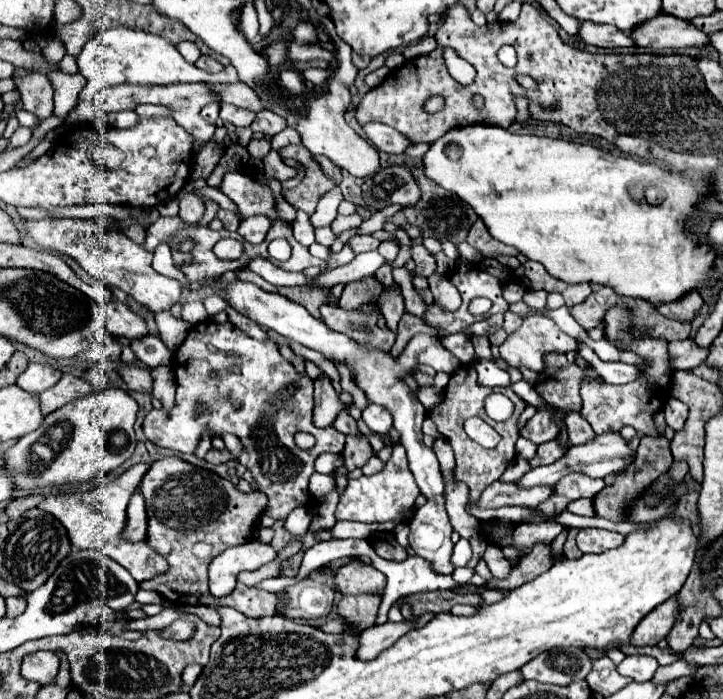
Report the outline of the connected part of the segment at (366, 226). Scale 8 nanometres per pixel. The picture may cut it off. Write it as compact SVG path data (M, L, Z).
M399 204L383 208L379 212L373 214L370 219L362 222L359 227L358 235L371 235L375 231L383 229L383 225L387 221L388 217L394 215L398 211L401 211L403 208L404 206Z

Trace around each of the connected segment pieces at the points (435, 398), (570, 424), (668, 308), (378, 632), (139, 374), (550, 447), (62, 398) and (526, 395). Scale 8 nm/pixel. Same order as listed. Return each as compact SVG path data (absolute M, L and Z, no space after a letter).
M433 386L419 388L419 402L423 402L425 408L435 408L441 402L441 398L443 398L443 394Z
M577 412L567 414L565 424L567 424L569 436L573 436L573 446L577 446L579 442L589 442L591 438L595 438L595 432L593 432L593 428L589 426L589 422L583 420Z
M693 290L691 294L685 294L683 298L679 298L679 302L663 302L663 306L659 306L661 314L667 318L677 318L677 320L685 320L691 322L695 318L695 312L703 306L703 298L697 290Z
M413 616L411 620L401 620L401 622L385 622L385 624L375 624L371 628L365 628L359 636L359 650L357 656L363 660L371 660L375 658L381 650L389 648L393 642L397 642L403 634L407 634L407 630L415 628L415 620L417 616Z
M121 366L119 374L127 382L131 390L143 392L143 394L153 394L153 376L151 368L137 368L137 366Z
M551 440L551 442L545 442L545 444L539 444L537 446L537 454L529 460L531 468L533 466L543 466L543 464L551 464L555 460L559 460L563 456L563 448L557 440Z
M63 374L55 386L51 386L39 394L39 404L41 404L43 414L49 414L51 410L61 408L63 404L71 402L73 398L79 398L81 394L89 394L91 390L93 390L93 386L89 386L85 380L71 376L71 374Z
M521 380L521 382L511 384L511 388L513 388L515 394L517 394L519 398L523 398L527 404L533 404L537 410L543 410L543 400L539 398L537 390L535 390L531 384L527 384L525 380Z

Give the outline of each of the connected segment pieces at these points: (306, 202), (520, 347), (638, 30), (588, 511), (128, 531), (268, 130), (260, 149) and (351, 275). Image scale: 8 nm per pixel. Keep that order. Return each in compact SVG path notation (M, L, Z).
M303 144L283 146L283 148L279 150L279 156L293 156L295 160L299 160L299 162L305 166L307 174L305 174L303 182L301 182L299 186L295 186L293 190L283 192L283 196L285 196L285 200L287 200L291 206L295 206L295 208L299 208L299 210L303 210L303 212L307 212L307 214L311 216L311 214L315 212L315 206L317 206L319 198L321 198L323 194L327 194L331 188L337 186L335 180L329 178L329 176L321 170L321 166L319 166L319 164L315 162L315 158L303 148Z
M541 314L527 316L527 318L523 320L521 328L515 330L513 334L509 334L507 340L499 346L499 354L501 354L501 358L503 358L509 366L513 366L513 368L525 366L525 368L529 368L529 370L535 370L537 374L541 374L545 356L547 356L549 352L569 354L569 352L573 352L573 350L577 350L575 338L567 336L565 332L561 332L561 330L557 328L557 324L555 324L551 318L541 316Z
M661 14L651 22L643 22L643 26L635 26L635 30L627 32L633 42L641 48L665 50L665 48L687 48L687 46L705 46L707 34L695 28L687 20L679 20L669 14Z
M573 500L567 504L567 510L573 514L579 514L579 516L595 516L591 500Z
M141 492L133 494L127 508L127 522L123 528L123 538L127 542L141 542L147 534L147 514L145 514L145 500Z
M263 110L257 114L255 122L251 124L251 130L253 132L261 132L261 134L277 134L285 128L285 120L279 116L279 114L273 114L271 110Z
M265 138L249 142L249 154L255 156L255 158L265 158L269 154L269 150L271 150L271 146L269 146L269 142Z
M367 252L367 254L359 254L355 256L349 264L333 268L333 270L325 270L319 276L313 278L313 282L309 286L317 286L317 288L333 288L335 284L347 284L353 280L361 280L367 278L371 274L377 272L377 268L385 262L385 258L379 256L379 252Z

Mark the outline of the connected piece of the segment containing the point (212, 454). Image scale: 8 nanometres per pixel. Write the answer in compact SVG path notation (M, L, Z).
M209 450L209 452L207 452L207 456L205 456L205 460L207 460L207 462L211 462L211 464L223 464L223 462L233 460L233 456L229 454L229 450L223 450L223 452Z

